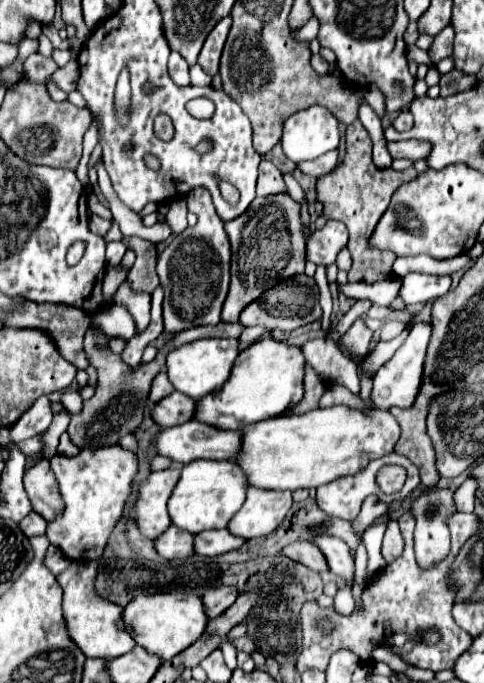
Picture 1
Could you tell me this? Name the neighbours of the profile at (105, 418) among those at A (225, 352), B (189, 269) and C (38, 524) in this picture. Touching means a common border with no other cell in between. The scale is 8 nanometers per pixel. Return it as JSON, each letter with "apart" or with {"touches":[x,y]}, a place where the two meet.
{"A":{"touches":[197,339]},"B":{"touches":[196,325]},"C":"apart"}

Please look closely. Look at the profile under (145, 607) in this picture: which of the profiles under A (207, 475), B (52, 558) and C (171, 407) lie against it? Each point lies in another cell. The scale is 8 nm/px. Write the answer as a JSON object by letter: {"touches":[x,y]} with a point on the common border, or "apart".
{"A":"apart","B":"apart","C":"apart"}

